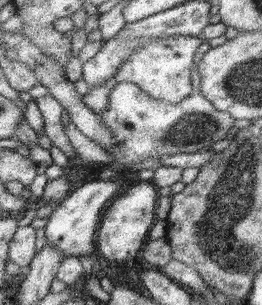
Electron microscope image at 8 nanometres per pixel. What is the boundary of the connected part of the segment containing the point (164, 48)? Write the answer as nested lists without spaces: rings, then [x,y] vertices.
[[[169,36],[159,38],[159,40],[139,40],[139,46],[119,68],[111,79],[90,89],[87,95],[83,96],[83,103],[93,112],[103,112],[109,102],[110,89],[120,81],[130,81],[136,83],[147,93],[147,96],[167,102],[177,104],[180,100],[191,96],[195,91],[191,84],[191,68],[194,66],[193,58],[197,47],[202,44],[201,37]]]

